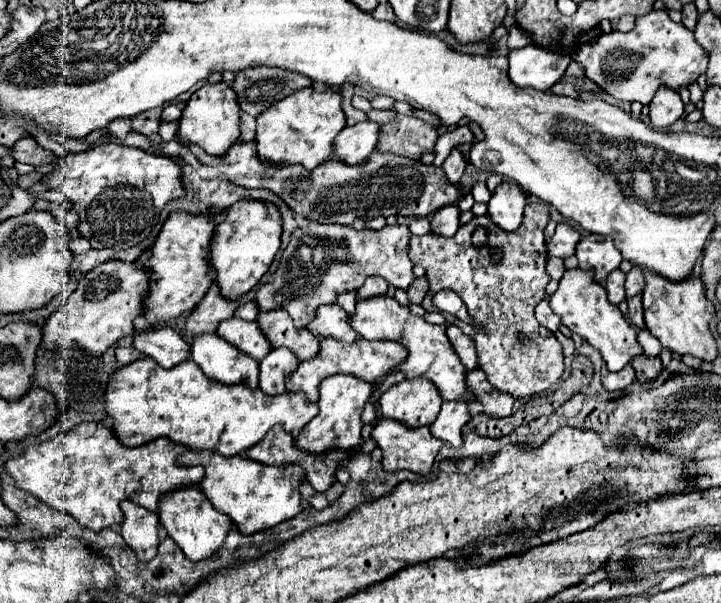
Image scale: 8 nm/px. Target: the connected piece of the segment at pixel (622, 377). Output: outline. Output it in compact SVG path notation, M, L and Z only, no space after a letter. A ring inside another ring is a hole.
M628 364L626 368L622 368L620 372L608 372L606 368L602 368L602 386L604 386L608 392L624 390L624 388L630 386L632 382L634 382L634 370L632 370L630 364Z

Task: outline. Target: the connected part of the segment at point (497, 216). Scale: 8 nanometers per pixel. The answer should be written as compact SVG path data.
M502 182L488 202L488 216L504 232L514 232L522 222L526 194L514 182Z

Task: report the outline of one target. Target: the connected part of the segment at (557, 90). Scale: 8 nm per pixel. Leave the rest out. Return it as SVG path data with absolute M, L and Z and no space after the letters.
M560 80L556 82L552 88L550 88L552 94L560 94L560 96L570 96L570 98L578 98L578 92L576 92L576 86L570 82L570 80Z

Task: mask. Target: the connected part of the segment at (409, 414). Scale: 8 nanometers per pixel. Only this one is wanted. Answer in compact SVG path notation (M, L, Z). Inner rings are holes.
M400 380L390 390L386 390L380 398L382 418L396 420L408 428L420 428L430 426L432 420L436 420L442 406L442 396L438 388L430 380Z

